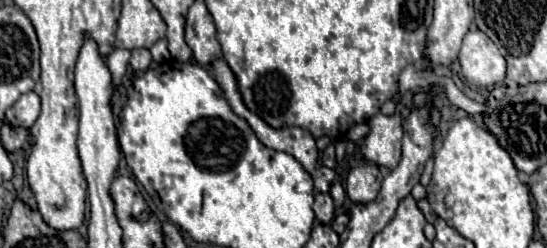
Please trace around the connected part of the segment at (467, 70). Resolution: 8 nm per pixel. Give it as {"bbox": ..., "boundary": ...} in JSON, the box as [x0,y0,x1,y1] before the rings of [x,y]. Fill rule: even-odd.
{"bbox":[458,26,506,88],"boundary":[[[472,26],[464,36],[458,60],[462,66],[462,76],[478,88],[498,84],[506,76],[504,56],[498,52],[496,44],[476,26]]]}

